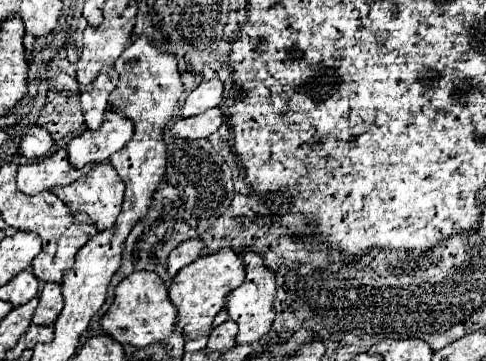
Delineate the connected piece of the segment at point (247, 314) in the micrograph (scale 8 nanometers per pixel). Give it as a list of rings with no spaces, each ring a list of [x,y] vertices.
[[[244,249],[242,251],[242,259],[244,259],[244,267],[246,267],[246,281],[234,289],[234,293],[230,293],[228,303],[226,303],[226,311],[230,315],[230,319],[234,319],[240,327],[236,341],[238,343],[252,343],[258,341],[262,335],[266,335],[274,323],[274,293],[276,293],[276,285],[274,285],[274,273],[264,265],[262,257],[252,251],[252,249]]]

